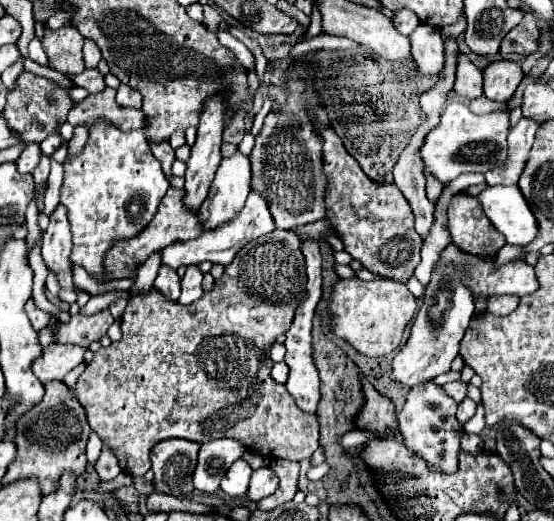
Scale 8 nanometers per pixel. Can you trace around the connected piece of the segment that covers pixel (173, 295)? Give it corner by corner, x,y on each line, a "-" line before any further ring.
162,268
158,270
158,276
154,280
154,286
164,292
170,300
178,300
180,296
180,276
174,268

